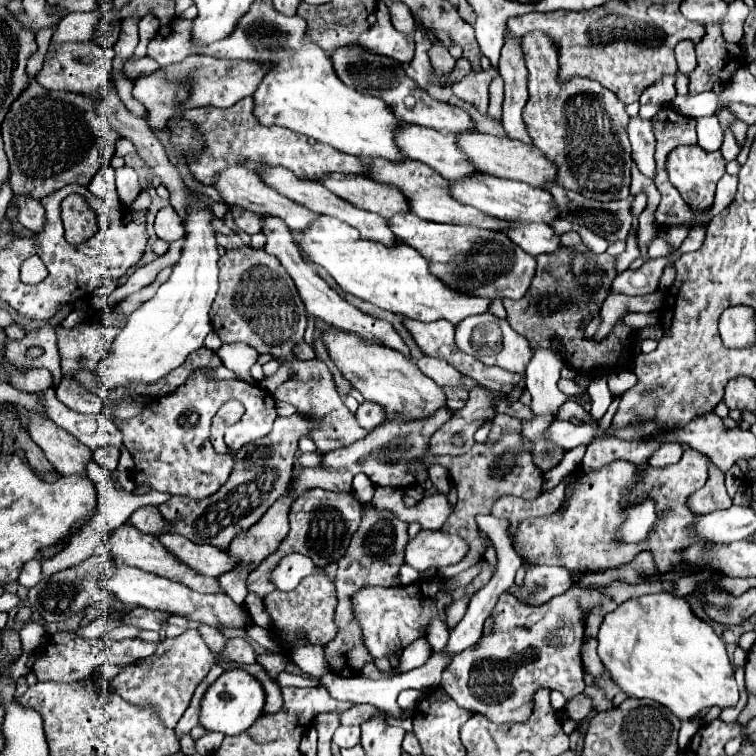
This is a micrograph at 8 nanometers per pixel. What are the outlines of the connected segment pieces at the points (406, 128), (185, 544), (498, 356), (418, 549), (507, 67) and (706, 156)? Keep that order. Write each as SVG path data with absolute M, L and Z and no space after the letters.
M398 123L394 127L394 143L398 145L400 153L408 159L426 163L444 179L460 179L476 171L456 149L454 141L454 133L444 135L436 129L420 127L414 123Z
M160 535L158 541L186 567L194 569L200 575L216 577L234 567L234 561L226 555L226 551L212 545L198 545L182 535Z
M482 313L482 315L472 315L466 317L462 323L458 323L456 327L456 345L460 351L474 355L478 361L486 363L486 365L498 365L506 371L512 373L522 373L526 369L526 363L530 361L530 345L528 341L516 333L506 319L498 319L490 313Z
M422 529L414 539L406 543L404 563L416 571L428 567L446 567L458 563L466 555L468 547L458 535L446 535L442 531Z
M506 35L502 53L500 53L500 77L504 79L504 117L502 125L510 139L532 145L532 139L526 131L522 109L528 101L528 69L522 51L522 41L514 35Z
M700 145L676 147L674 151L670 151L668 161L666 161L666 171L668 171L670 183L680 191L682 199L686 203L690 203L690 207L694 207L694 209L706 209L712 205L716 183L726 173L724 169L726 169L726 161L724 161L722 153L720 151L708 153Z

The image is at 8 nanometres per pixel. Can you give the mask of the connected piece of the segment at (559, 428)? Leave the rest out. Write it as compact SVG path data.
M556 421L548 431L546 431L546 443L550 445L556 445L556 447L562 447L562 449L570 449L570 447L576 447L576 445L582 445L582 443L590 443L594 437L602 435L604 431L598 427L598 425L574 425L570 421Z

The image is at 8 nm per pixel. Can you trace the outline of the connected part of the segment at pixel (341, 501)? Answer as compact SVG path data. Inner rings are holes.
M314 487L314 489L304 491L292 503L288 519L290 519L290 533L282 539L278 549L274 553L270 553L246 577L248 591L256 593L258 597L266 597L268 593L274 591L274 585L268 583L266 575L270 575L270 571L274 569L274 565L278 565L278 559L282 559L282 555L298 551L298 553L314 559L314 563L318 563L318 567L324 567L332 561L338 561L346 553L346 547L350 543L350 535L358 529L360 507L358 507L358 501L352 493L336 493L336 491L324 491L320 487Z

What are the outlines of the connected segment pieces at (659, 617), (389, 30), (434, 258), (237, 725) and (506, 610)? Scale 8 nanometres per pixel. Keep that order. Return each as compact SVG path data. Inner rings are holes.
M654 593L638 599L628 599L614 611L606 613L598 635L598 655L610 673L612 681L632 697L654 699L668 707L682 721L718 705L720 709L738 703L738 685L734 681L734 669L726 655L726 643L714 633L714 629L694 615L690 603L684 597L672 593Z
M378 3L378 21L370 27L370 31L360 35L356 43L364 45L366 49L378 55L392 57L400 63L412 61L414 57L414 39L406 39L402 33L398 33L392 27L392 19L386 3Z
M398 213L388 221L390 231L396 239L418 249L418 253L428 261L430 273L438 277L452 291L486 297L486 299L520 299L536 271L536 259L522 251L512 239L498 231L486 231L480 227L462 227L446 223L430 223L418 219L410 213Z
M242 669L224 671L212 687L206 689L200 701L200 725L206 731L218 731L224 735L240 735L242 731L250 729L250 725L260 717L264 707L264 691L262 685Z
M580 583L572 585L566 593L542 603L542 605L526 605L518 601L510 593L502 593L494 611L494 629L488 637L484 637L476 647L470 647L460 653L452 653L448 667L442 671L442 689L462 707L472 713L482 713L494 723L522 723L530 717L532 703L530 695L538 687L558 689L566 699L584 691L584 665L582 665L582 643L584 643L584 617L594 607L602 605L604 593L596 587L584 587Z

